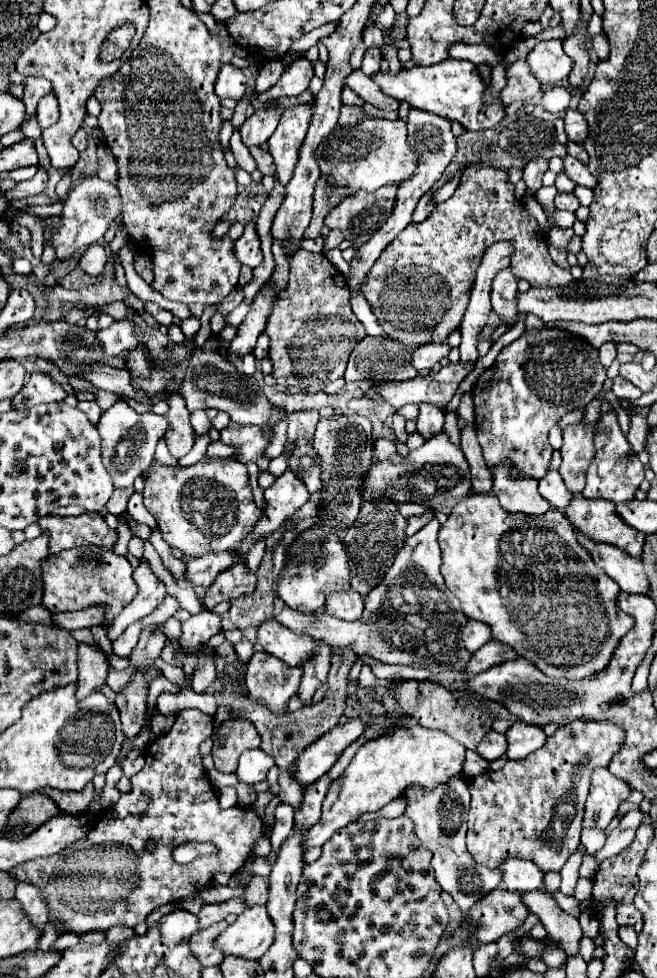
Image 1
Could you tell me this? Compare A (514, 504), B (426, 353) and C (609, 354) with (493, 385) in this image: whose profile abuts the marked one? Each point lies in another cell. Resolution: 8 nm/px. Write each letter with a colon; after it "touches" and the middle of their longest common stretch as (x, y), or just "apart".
A: touches (503, 463)
B: apart
C: touches (599, 360)

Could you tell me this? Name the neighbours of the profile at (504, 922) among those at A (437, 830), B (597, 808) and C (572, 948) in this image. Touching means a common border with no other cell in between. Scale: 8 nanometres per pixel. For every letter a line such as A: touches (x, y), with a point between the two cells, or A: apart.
A: touches (481, 898)
B: apart
C: touches (524, 903)

